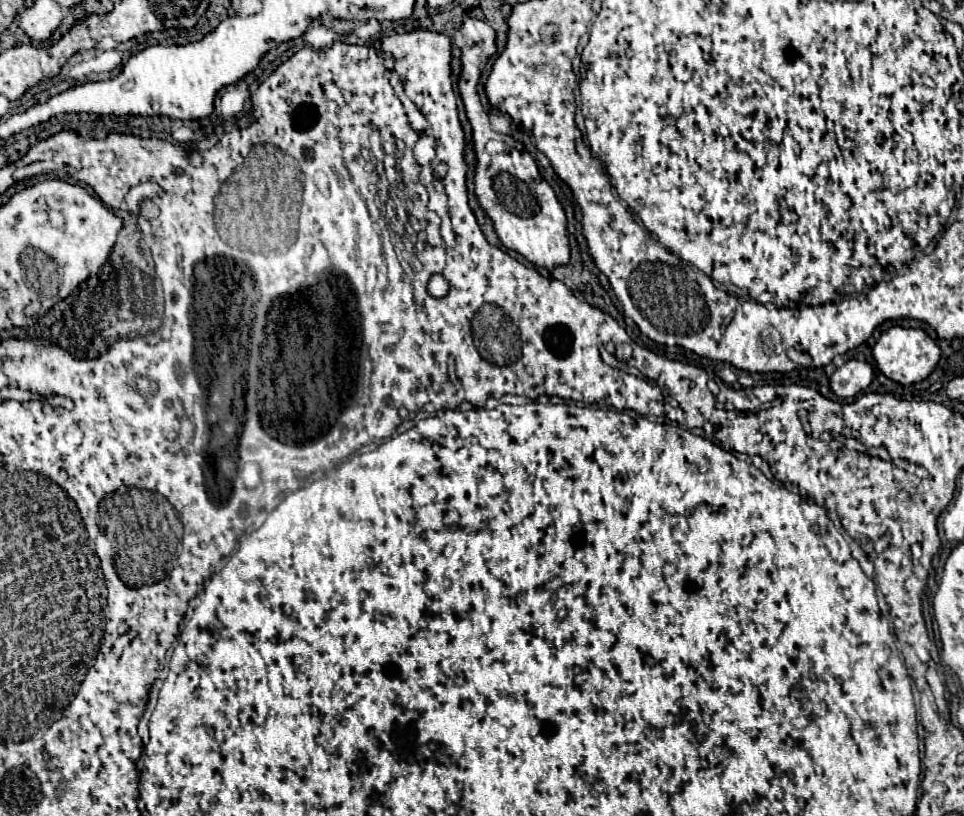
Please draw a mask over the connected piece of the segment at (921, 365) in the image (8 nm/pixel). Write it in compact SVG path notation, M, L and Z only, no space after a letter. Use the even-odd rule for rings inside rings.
M894 326L890 330L886 330L880 340L876 342L874 346L874 360L876 360L876 366L878 370L898 382L898 384L916 384L916 382L922 382L924 378L928 378L938 360L940 360L940 348L936 346L936 342L920 328L900 328L900 326Z

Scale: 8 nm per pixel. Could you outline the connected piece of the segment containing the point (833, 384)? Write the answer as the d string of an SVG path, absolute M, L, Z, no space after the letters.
M848 360L830 378L830 388L838 398L852 398L864 392L874 378L874 370L868 362Z

